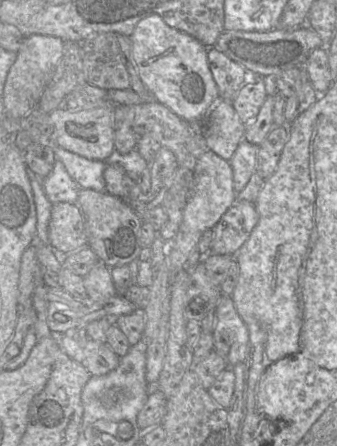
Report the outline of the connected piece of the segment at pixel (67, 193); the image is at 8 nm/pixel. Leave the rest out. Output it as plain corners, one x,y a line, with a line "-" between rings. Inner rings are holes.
56,160
52,171
42,180
42,189
54,205
59,202
76,203
81,187
68,174
64,164

